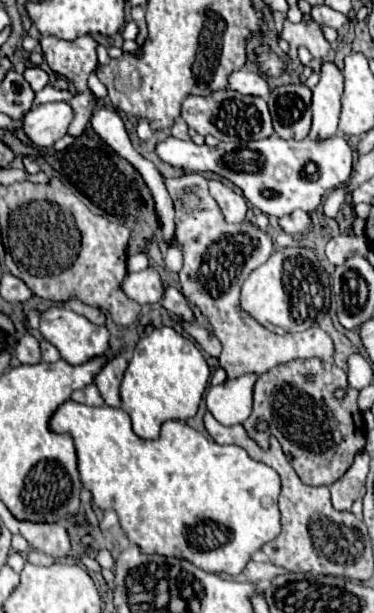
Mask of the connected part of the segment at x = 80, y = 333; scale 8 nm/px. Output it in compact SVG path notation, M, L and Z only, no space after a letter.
M52 307L42 313L42 319L48 321L48 341L62 351L66 363L82 365L110 353L106 327L98 327L66 307Z

